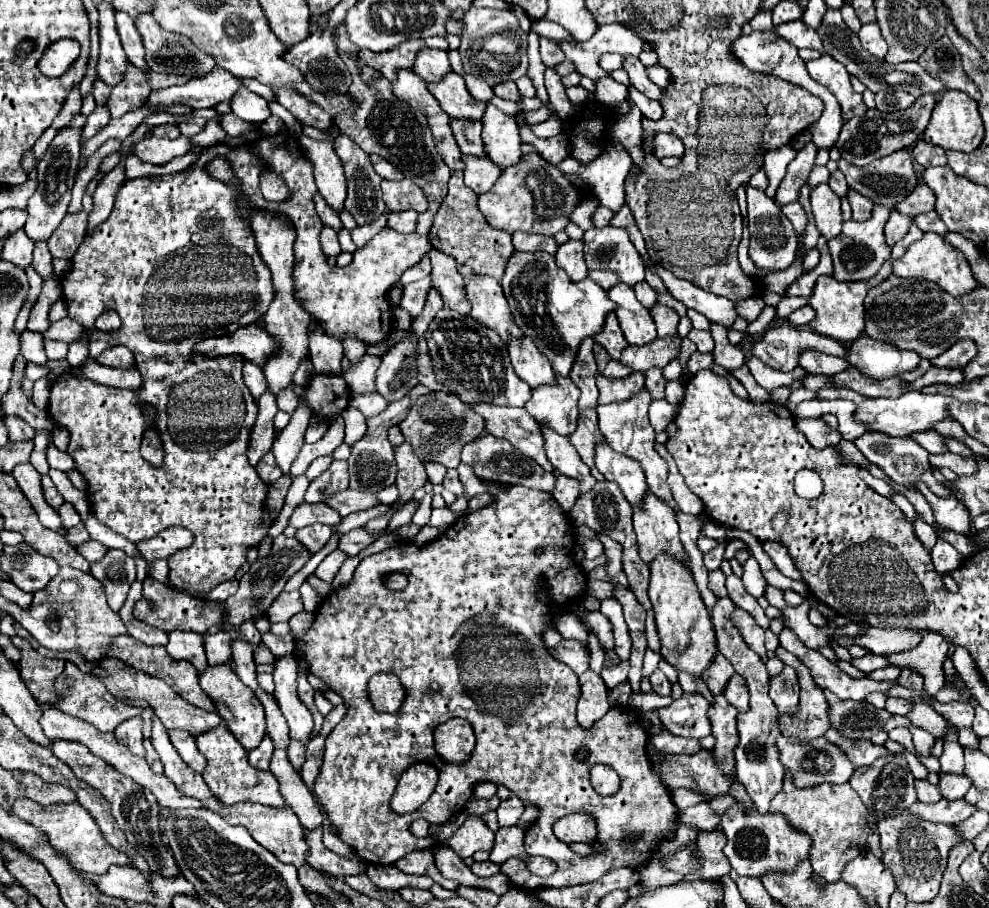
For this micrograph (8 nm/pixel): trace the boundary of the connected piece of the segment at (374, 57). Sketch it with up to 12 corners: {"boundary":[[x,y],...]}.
{"boundary":[[408,40],[396,50],[358,50],[358,60],[390,82],[412,70],[424,40]]}

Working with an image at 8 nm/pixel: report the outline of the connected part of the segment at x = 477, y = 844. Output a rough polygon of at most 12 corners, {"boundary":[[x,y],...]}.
{"boundary":[[482,818],[468,820],[440,846],[460,858],[492,850],[494,832]]}

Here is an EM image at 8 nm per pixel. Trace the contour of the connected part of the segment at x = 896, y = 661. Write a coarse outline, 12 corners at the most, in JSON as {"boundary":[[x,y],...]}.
{"boundary":[[924,630],[922,642],[890,654],[894,666],[916,668],[926,692],[944,688],[942,662],[950,642]]}

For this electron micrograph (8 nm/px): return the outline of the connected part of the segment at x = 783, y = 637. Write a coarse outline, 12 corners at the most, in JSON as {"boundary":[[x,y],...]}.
{"boundary":[[790,628],[780,646],[798,656],[822,690],[838,698],[864,700],[888,694],[898,682],[854,680],[820,652],[808,650]]}

